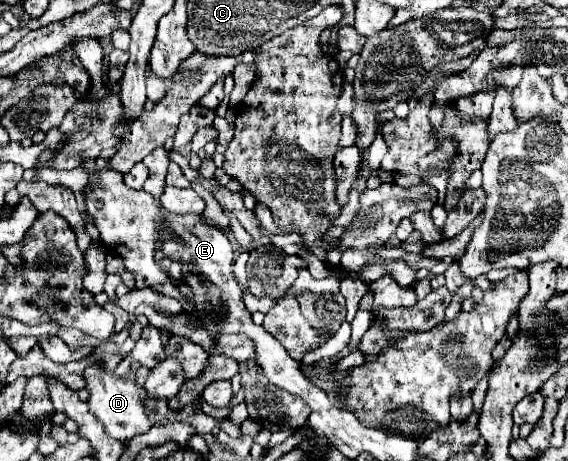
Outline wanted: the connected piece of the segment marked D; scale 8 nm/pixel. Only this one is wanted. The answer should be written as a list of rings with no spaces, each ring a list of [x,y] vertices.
[[[90,358],[86,360],[88,360],[88,366],[84,370],[84,380],[86,380],[86,392],[88,392],[88,408],[104,424],[104,430],[108,432],[108,436],[124,442],[128,438],[148,432],[152,424],[148,422],[142,408],[142,398],[146,392],[140,386],[136,386],[134,376],[128,374],[118,378],[114,376],[114,372],[104,370],[100,362],[90,362]]]

